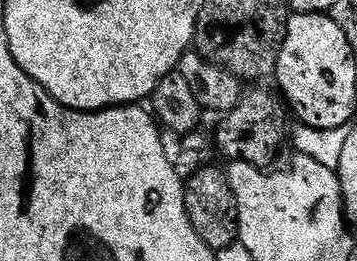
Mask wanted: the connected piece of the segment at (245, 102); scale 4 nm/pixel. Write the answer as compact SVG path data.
M252 88L252 90L243 95L240 99L240 105L235 106L232 110L227 111L226 116L216 126L216 136L214 135L214 146L220 154L227 160L239 160L250 164L251 166L258 166L261 168L268 168L273 165L272 162L276 158L276 149L280 146L280 141L285 141L286 130L284 134L284 114L286 115L285 107L282 105L281 99L275 93L271 94L268 90L256 90L260 88Z

